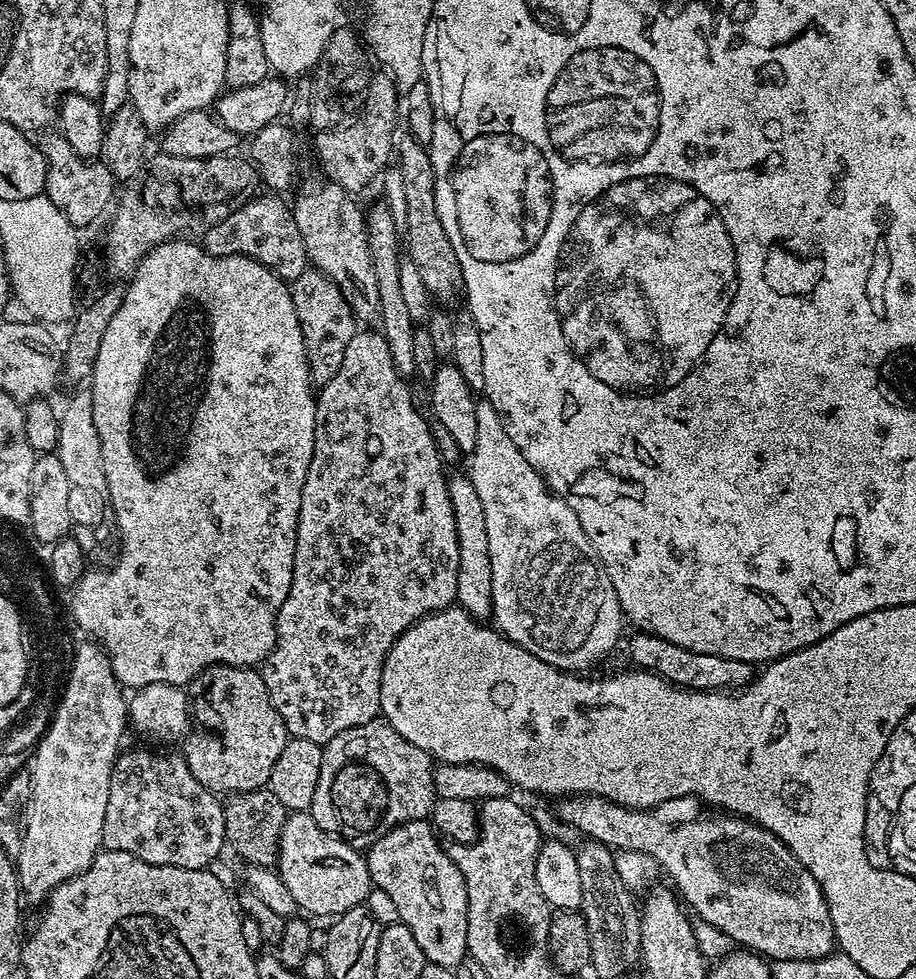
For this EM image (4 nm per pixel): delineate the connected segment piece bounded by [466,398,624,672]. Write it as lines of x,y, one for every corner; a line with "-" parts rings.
487,398
477,399
476,410
476,439
470,453
472,465
466,468
466,474
474,482
474,490
478,490
478,498
486,509
493,621
501,635
547,664
571,672
586,668
617,644
624,627
613,583
594,554
590,538
586,538
582,522
578,522
578,514
566,506
563,498
551,492
534,466
522,458
522,450
518,450
510,434
506,434
506,426
502,426
502,418
498,418
491,402

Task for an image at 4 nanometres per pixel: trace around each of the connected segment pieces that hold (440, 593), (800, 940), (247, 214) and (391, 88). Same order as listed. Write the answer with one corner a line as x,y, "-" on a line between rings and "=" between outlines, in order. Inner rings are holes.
358,330
354,338
350,338
350,346
346,346
346,354
342,358
338,374
334,374
334,378
330,378
330,382
322,385
318,392
314,454
310,458
306,482
302,486
290,594
286,594
282,610
278,610
276,644
262,665
262,675
266,682
266,690
270,694
270,702
274,710
278,710
289,737
298,740
309,740
323,746
330,738
342,734
342,730
350,730
354,726
362,726
377,719
381,715
382,666
386,662
386,654
392,649
396,639
422,617
431,616
434,612
443,612
445,608
451,608
456,604
458,534
454,530
454,510
450,506
446,468
436,449
429,421
424,420
423,414
416,409
408,384
409,381
401,376
400,371
394,366
394,358
390,358
390,346
386,346
384,335
376,330
373,332
=
565,796
559,801
560,805
555,805
555,815
560,817
562,824
569,824
572,828
580,831
581,837
596,840
600,844
607,844
613,850
623,850
626,852
645,852
656,859
660,865
663,875
669,876
676,885
675,891
693,913
694,911
700,915
699,919
705,924
714,926
718,930
722,930
722,934
728,936
729,941
733,945
739,946
744,950
751,950
769,961
777,960
817,960
823,956
833,955
834,949
837,947
836,935
834,934
834,926
830,918
830,910
828,904
824,901
824,891
818,886
818,882
808,872
797,871
797,876
792,876
792,868
794,869
794,857
792,851
778,839
770,830
766,830
762,825
750,820
744,819
742,816
729,814
719,810
709,810
695,796
679,796
678,798
670,798
666,802
662,802
654,808
646,808
643,810
635,810
633,808
623,808
620,804
613,803
601,796
=
264,194
257,198
249,198
230,218
222,218
222,222
203,233
202,246
211,256
248,256
262,266
266,266
274,275
285,282
298,278
309,265
306,254
306,242
302,242
302,234
298,230
298,222
294,222
289,201
279,200
279,195
=
373,71
368,77
368,92
358,115
351,122
331,130
320,130
316,135
316,156
320,159
319,171
327,179
342,186
346,191
360,191
388,164
388,155
393,155
392,131
396,128
396,111
402,108
395,82
388,72

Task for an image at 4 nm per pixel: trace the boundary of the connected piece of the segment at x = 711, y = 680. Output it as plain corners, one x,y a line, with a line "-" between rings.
642,631
632,635
634,636
628,644
628,652
635,663
633,665
643,671
655,673
676,687
688,688
692,691
739,690
751,683
754,678
753,665
738,662
737,659
698,654
697,651
686,650
685,647

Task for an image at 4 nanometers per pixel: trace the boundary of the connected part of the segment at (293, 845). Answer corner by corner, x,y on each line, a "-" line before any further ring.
309,811
289,813
280,835
276,870
297,907
314,916
334,918
359,907
374,886
365,855
331,832
323,831

